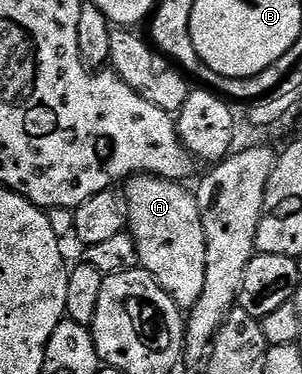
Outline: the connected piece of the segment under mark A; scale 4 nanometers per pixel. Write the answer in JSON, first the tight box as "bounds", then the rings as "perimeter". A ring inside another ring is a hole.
{"bounds":[122,175,206,311],"perimeter":[[[133,175],[128,178],[123,186],[122,201],[126,206],[126,229],[131,233],[132,240],[138,247],[140,264],[146,272],[154,278],[174,299],[174,303],[182,311],[192,309],[203,295],[206,287],[206,235],[202,227],[202,215],[200,204],[196,202],[195,196],[188,193],[183,184],[175,181],[163,181],[160,177],[147,175]]]}

